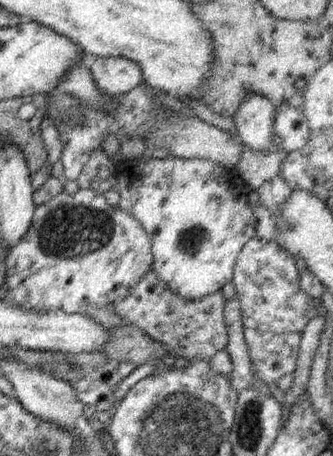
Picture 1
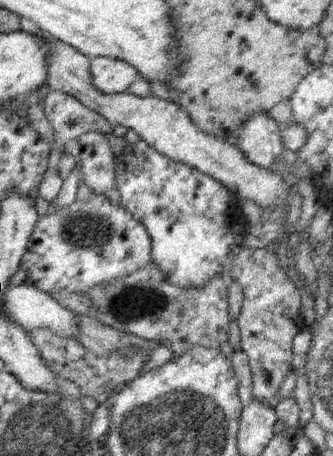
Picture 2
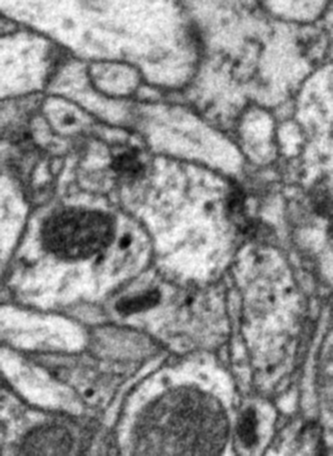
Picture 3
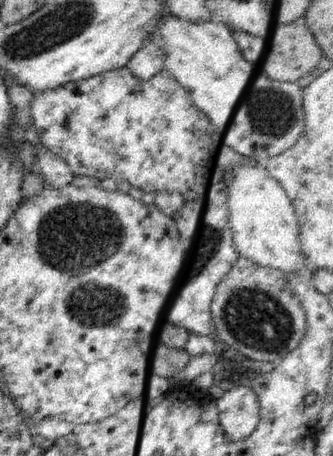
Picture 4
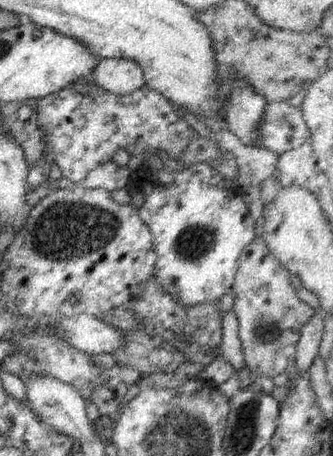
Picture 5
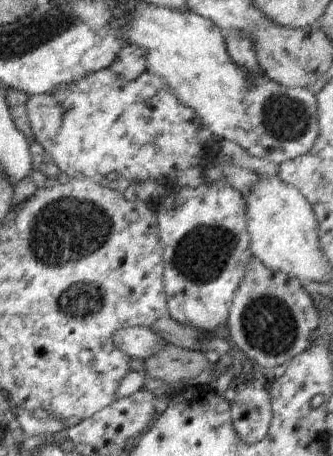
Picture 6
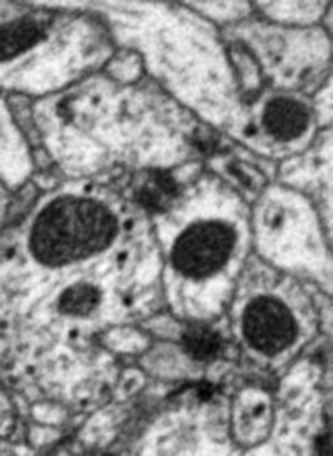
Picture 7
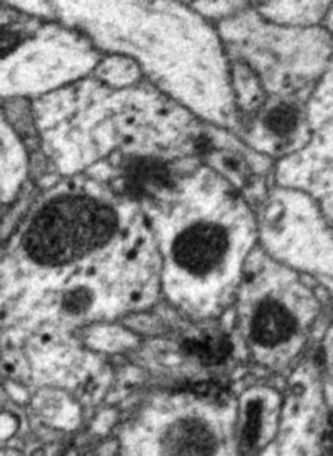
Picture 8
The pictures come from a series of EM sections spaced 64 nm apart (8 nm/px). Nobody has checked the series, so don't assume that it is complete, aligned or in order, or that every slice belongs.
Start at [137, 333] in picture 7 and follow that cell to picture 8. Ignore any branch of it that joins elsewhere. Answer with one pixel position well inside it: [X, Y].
[112, 339]

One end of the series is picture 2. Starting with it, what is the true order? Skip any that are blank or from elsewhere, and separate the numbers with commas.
2, 3, 1, 5, 8, 7, 6, 4

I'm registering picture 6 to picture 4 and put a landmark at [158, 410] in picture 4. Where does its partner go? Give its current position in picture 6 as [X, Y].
[171, 414]

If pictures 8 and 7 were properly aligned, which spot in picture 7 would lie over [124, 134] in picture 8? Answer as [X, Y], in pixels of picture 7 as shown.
[128, 138]

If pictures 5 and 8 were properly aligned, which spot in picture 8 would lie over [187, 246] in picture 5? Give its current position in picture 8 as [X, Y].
[188, 249]

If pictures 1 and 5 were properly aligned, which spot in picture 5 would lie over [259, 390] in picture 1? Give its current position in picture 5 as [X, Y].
[254, 394]

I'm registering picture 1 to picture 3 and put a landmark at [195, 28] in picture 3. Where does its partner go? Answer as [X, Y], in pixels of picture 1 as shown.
[194, 31]

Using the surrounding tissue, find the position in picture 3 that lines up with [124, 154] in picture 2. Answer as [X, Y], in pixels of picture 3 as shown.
[122, 158]

